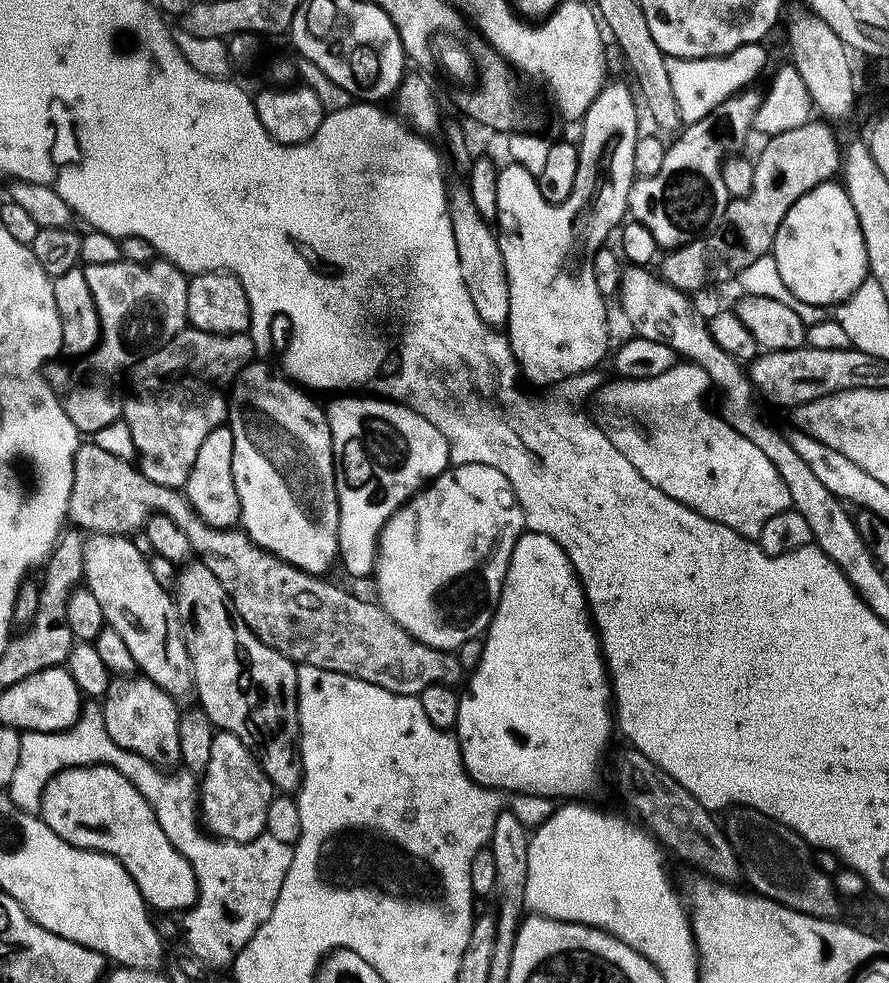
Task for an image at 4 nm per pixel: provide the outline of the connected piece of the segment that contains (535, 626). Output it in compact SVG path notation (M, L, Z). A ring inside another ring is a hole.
M525 531L524 535L518 538L508 563L496 613L492 615L492 620L488 623L488 631L482 641L484 649L481 660L467 677L467 680L469 678L468 689L459 693L460 705L454 729L456 740L460 743L464 768L472 775L472 781L475 784L481 784L484 788L494 788L508 794L522 796L587 797L584 795L594 791L600 784L600 763L603 760L605 763L606 753L609 751L608 743L612 740L612 732L614 736L614 701L608 667L604 665L604 654L600 651L600 638L596 635L596 625L592 622L592 613L588 606L588 600L584 597L584 588L580 584L579 576L572 568L570 558L565 554L564 548L558 546L558 542L554 542L554 538L529 531Z

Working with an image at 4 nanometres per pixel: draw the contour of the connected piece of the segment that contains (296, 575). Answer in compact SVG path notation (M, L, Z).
M88 442L81 443L80 448L78 449L78 451L76 451L76 457L74 458L74 486L72 487L72 493L70 494L70 498L68 499L68 520L71 521L71 523L75 525L75 527L83 530L85 533L88 534L95 534L101 532L102 534L110 534L111 536L128 536L129 534L141 531L144 525L147 524L148 519L150 519L151 516L157 514L161 516L168 516L170 519L172 519L172 521L174 521L177 524L179 528L183 530L183 532L186 534L186 538L190 538L190 546L192 547L195 559L202 561L203 564L206 566L206 570L210 570L210 574L214 574L214 578L218 578L218 582L222 582L222 590L226 590L226 594L230 594L230 602L234 602L234 610L238 610L238 614L242 618L242 622L246 622L246 626L248 627L248 629L252 631L252 633L254 633L259 640L261 640L262 642L266 642L266 646L270 646L274 650L278 650L279 652L281 652L283 656L285 656L286 658L290 658L293 664L297 666L302 664L309 664L310 666L318 666L322 670L330 670L331 672L337 672L338 674L346 674L347 676L353 676L354 678L358 678L362 682L370 682L374 686L382 686L383 688L385 688L386 690L390 690L394 694L402 694L403 696L419 696L422 690L426 690L426 686L434 686L435 684L447 684L449 686L456 686L459 685L458 682L460 680L460 677L462 680L462 671L459 664L459 658L455 651L444 652L440 648L431 648L430 646L426 646L422 642L418 642L418 638L414 638L413 636L411 636L411 634L409 634L409 632L407 632L406 630L402 630L402 626L398 626L398 622L394 622L394 618L390 618L390 614L386 614L386 610L380 607L379 603L373 602L371 599L369 599L370 601L359 600L358 597L351 596L351 594L348 593L346 589L339 588L338 585L331 584L330 581L324 580L328 578L321 578L319 575L313 574L311 572L304 572L302 571L301 568L295 568L295 566L292 564L284 563L283 560L279 560L274 554L270 554L264 548L259 548L258 545L255 544L253 540L251 540L248 537L248 533L243 530L237 530L235 527L215 528L214 526L210 526L200 517L199 514L196 513L196 511L193 508L190 507L190 505L188 505L188 497L184 495L183 491L174 488L167 488L166 486L158 486L154 482L150 482L150 478L146 478L145 476L143 476L139 470L139 467L137 467L137 465L133 463L133 461L131 464L130 461L123 460L123 458L120 456L115 456L115 454L112 453L110 449L103 448L103 446L100 444L88 444Z

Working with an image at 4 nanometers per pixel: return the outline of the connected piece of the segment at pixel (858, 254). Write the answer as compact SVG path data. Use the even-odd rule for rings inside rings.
M843 183L819 184L814 186L814 190L802 194L802 198L790 206L786 218L782 218L782 226L778 226L770 255L778 266L784 285L802 302L813 306L836 306L854 294L870 273L862 228Z

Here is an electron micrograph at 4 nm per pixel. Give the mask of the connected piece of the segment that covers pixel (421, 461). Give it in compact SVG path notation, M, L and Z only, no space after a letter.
M360 394L341 396L332 408L330 404L328 412L340 507L338 560L350 575L371 577L380 532L406 501L449 467L448 440L424 415L403 402L391 398L363 400Z

